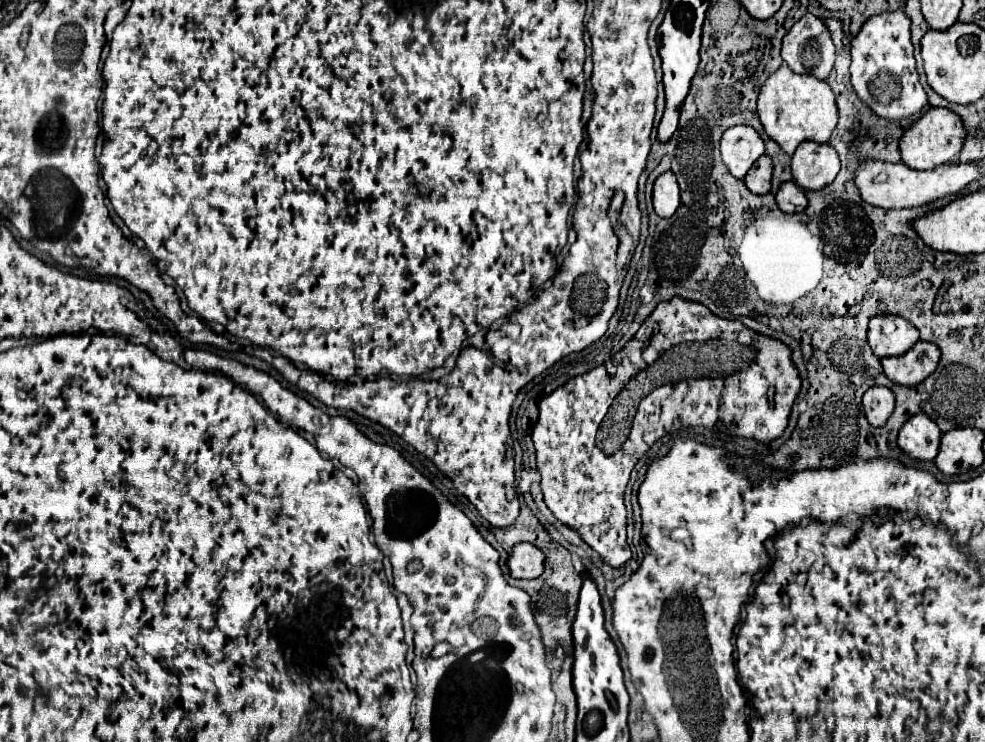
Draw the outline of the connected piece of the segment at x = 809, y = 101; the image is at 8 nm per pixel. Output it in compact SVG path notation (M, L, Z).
M782 64L774 74L768 76L758 94L758 118L766 134L786 152L794 154L800 142L812 140L818 144L828 144L830 134L838 122L836 98L824 80L810 74L796 74L786 64Z

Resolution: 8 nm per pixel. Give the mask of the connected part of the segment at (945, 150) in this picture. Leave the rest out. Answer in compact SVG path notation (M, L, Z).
M930 108L924 112L900 138L900 156L906 166L914 170L930 170L940 164L948 164L954 154L960 152L966 138L966 130L958 114L948 108Z

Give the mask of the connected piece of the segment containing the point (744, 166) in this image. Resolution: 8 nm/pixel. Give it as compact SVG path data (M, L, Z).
M752 126L728 128L720 142L722 160L736 178L744 178L752 164L764 154L764 142Z

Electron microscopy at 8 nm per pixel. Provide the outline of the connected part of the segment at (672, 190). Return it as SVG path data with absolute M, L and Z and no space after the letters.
M664 172L654 182L654 210L660 218L670 218L676 208L680 206L680 188L676 182L676 176L672 172Z

